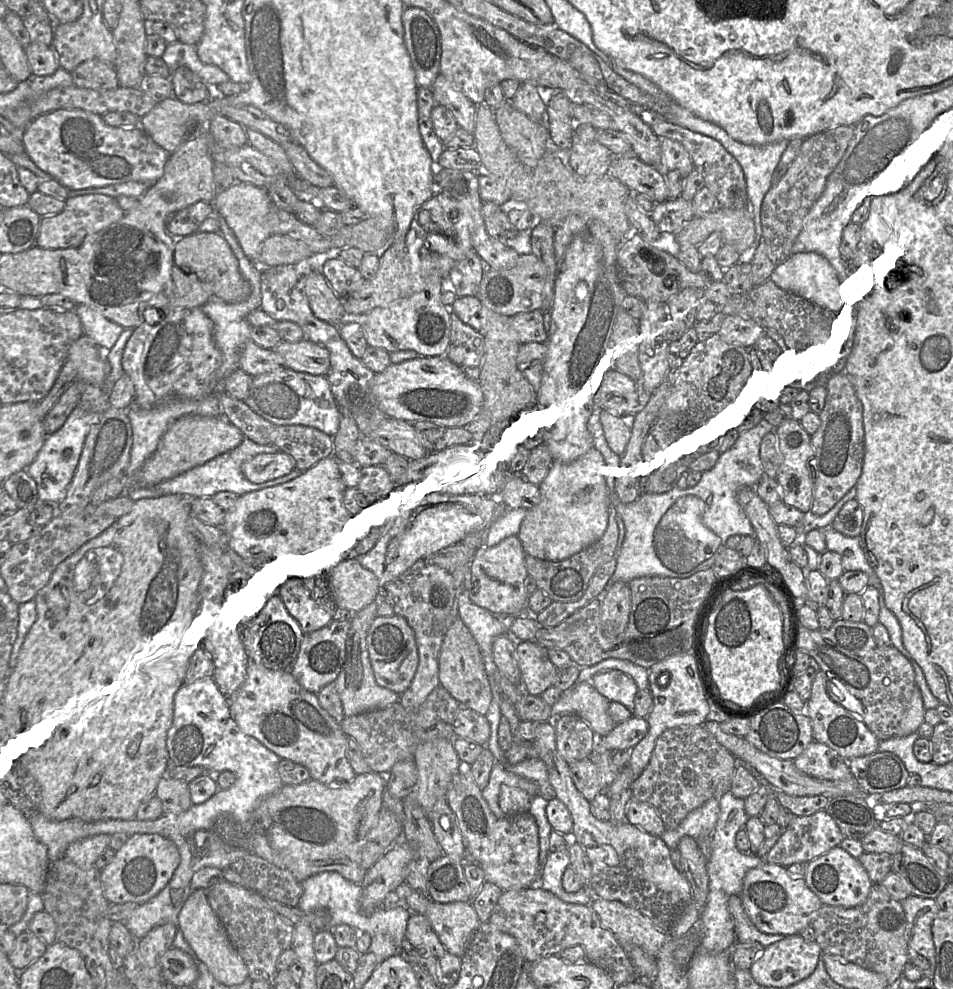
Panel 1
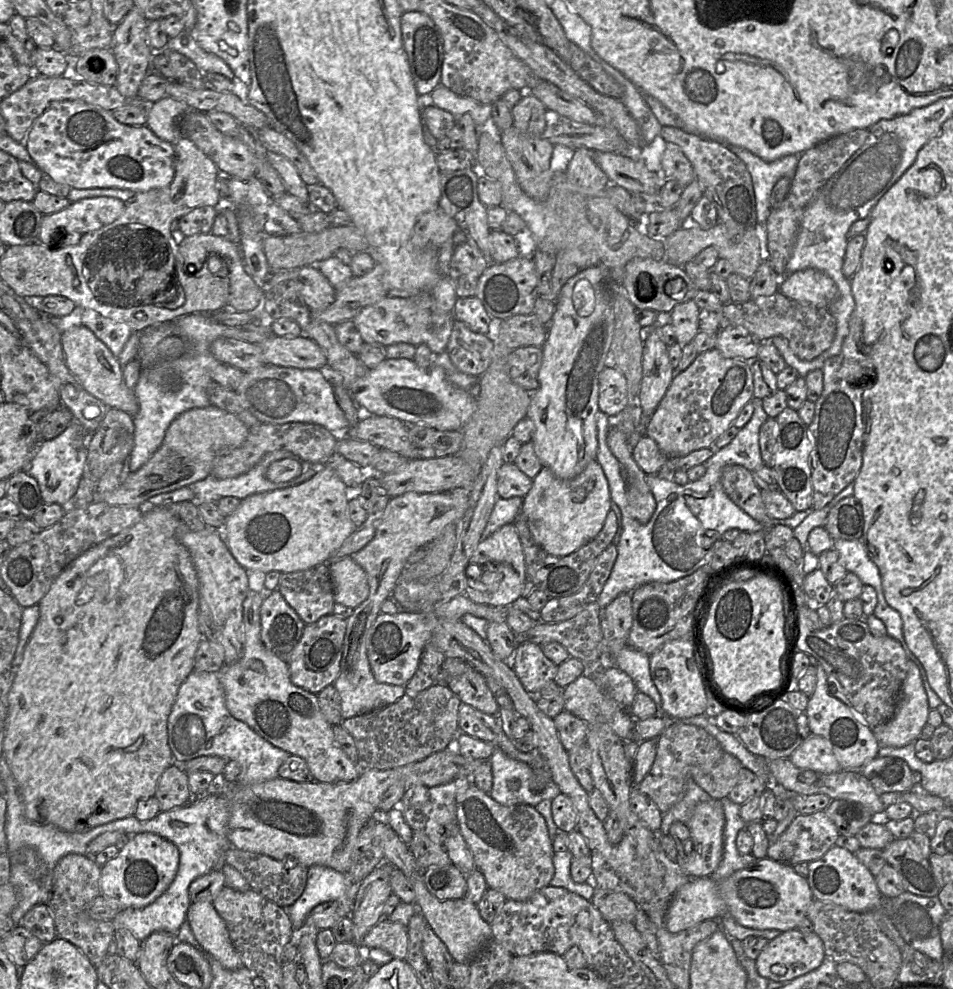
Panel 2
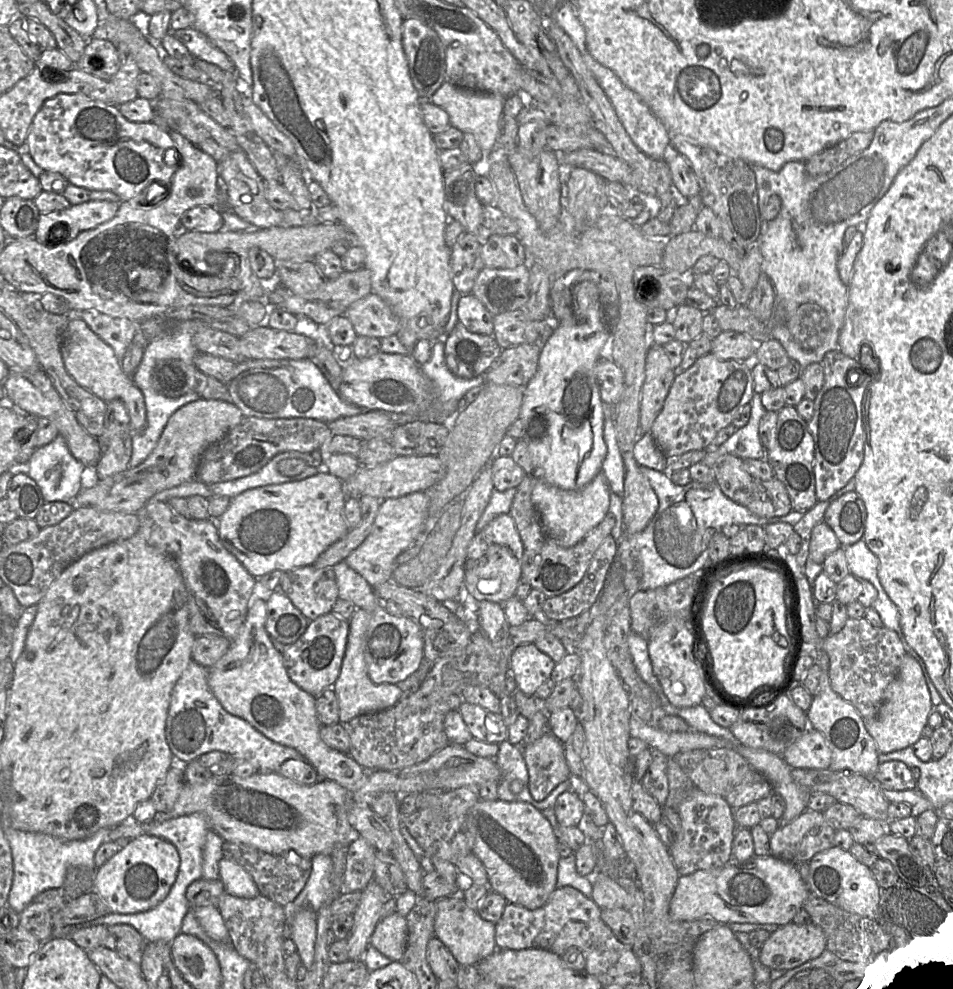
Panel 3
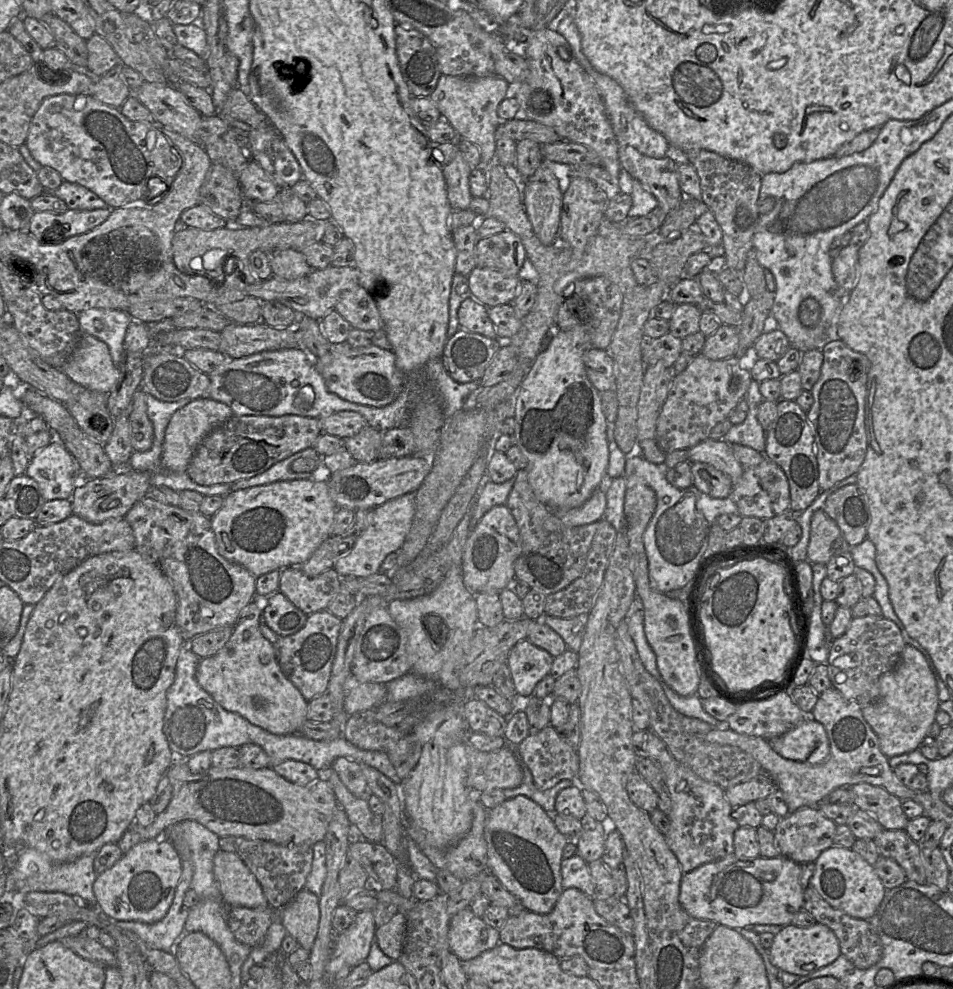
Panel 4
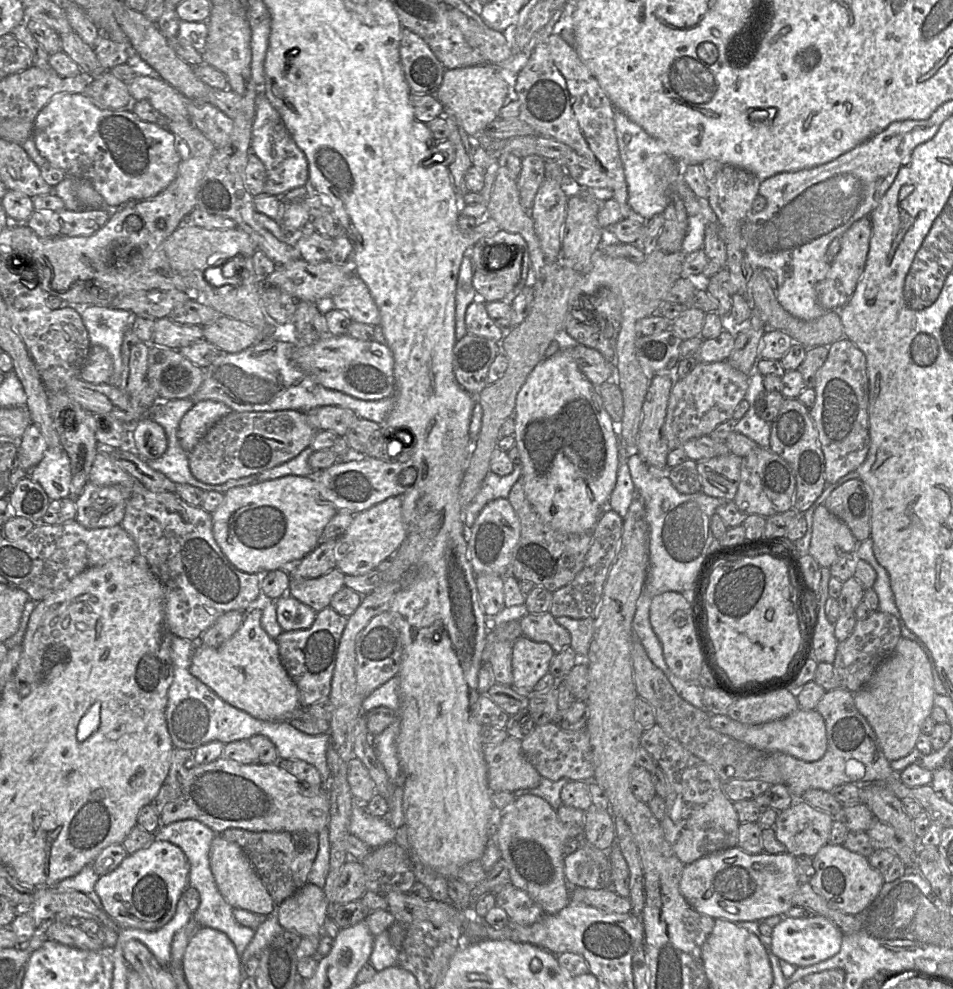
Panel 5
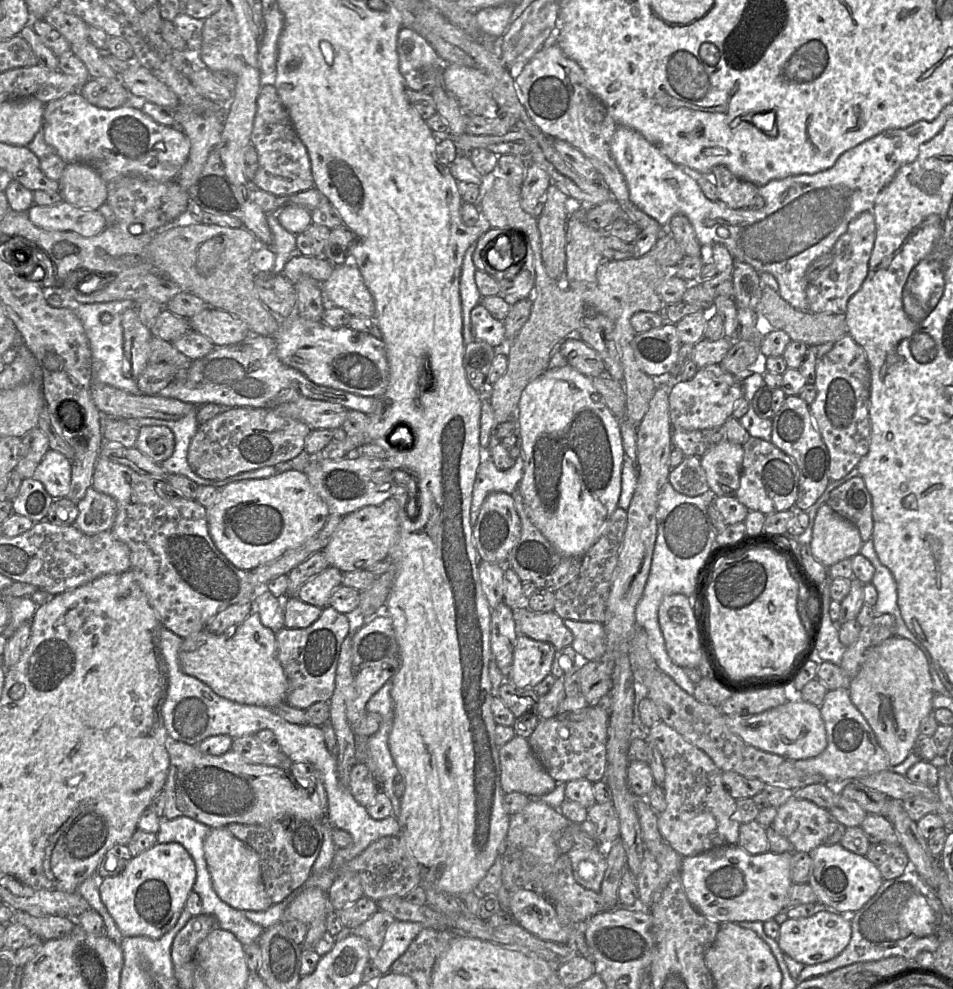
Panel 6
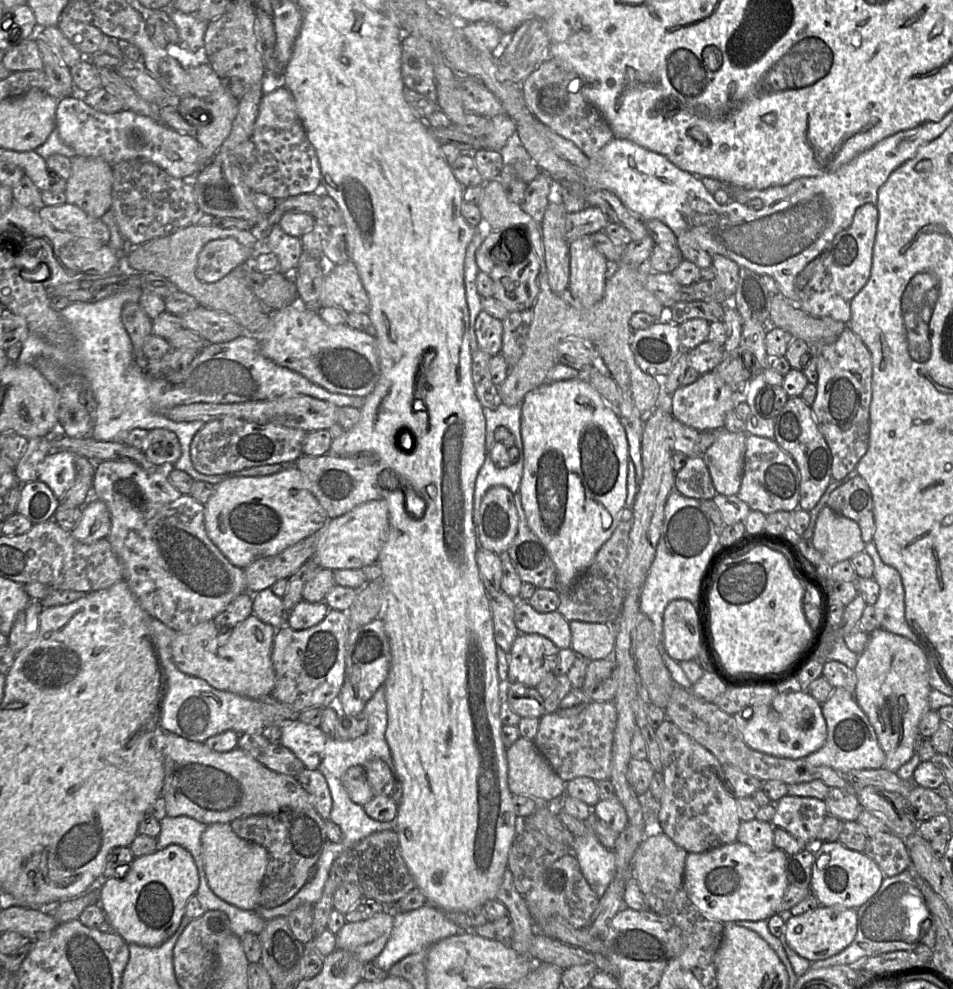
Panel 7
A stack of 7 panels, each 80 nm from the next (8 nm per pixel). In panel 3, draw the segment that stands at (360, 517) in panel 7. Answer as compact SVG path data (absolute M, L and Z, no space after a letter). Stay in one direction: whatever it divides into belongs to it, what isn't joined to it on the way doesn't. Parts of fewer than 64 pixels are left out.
M415 492L382 501L368 536L346 557L344 562L359 573L372 589L392 580L397 556L417 540L424 542L428 506L429 498L424 492Z

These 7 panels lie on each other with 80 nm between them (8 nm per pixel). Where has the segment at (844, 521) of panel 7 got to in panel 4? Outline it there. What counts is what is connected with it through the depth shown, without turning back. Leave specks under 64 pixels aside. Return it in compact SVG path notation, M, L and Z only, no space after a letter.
M823 509L816 511L811 520L807 561L826 565L835 554L850 549L836 522Z

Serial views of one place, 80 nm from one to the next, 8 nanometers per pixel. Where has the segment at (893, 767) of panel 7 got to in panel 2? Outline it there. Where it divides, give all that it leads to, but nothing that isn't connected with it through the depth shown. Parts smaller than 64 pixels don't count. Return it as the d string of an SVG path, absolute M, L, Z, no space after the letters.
M909 659L909 669L902 685L895 713L874 735L880 747L903 747L919 738L930 711L919 668Z

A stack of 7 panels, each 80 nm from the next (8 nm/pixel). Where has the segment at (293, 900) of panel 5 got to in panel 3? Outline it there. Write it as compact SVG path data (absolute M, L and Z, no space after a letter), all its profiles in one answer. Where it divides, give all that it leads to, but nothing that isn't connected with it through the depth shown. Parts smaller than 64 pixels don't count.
M305 907L300 909L293 920L291 938L297 947L302 965L308 970L314 962L317 937L317 913Z

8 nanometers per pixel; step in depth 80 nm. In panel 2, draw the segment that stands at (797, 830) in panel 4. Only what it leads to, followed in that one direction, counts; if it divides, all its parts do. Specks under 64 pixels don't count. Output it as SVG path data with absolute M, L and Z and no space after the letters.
M825 811L799 814L775 843L770 844L767 857L780 863L794 865L819 859L835 845L839 831Z

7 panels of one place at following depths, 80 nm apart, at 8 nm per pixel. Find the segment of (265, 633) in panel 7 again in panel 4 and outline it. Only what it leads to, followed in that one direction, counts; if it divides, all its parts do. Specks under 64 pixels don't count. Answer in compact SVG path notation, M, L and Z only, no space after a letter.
M252 601L243 609L225 646L215 655L200 658L196 680L225 710L275 735L299 733L307 719L308 701L285 676L274 645L261 632L263 611Z

